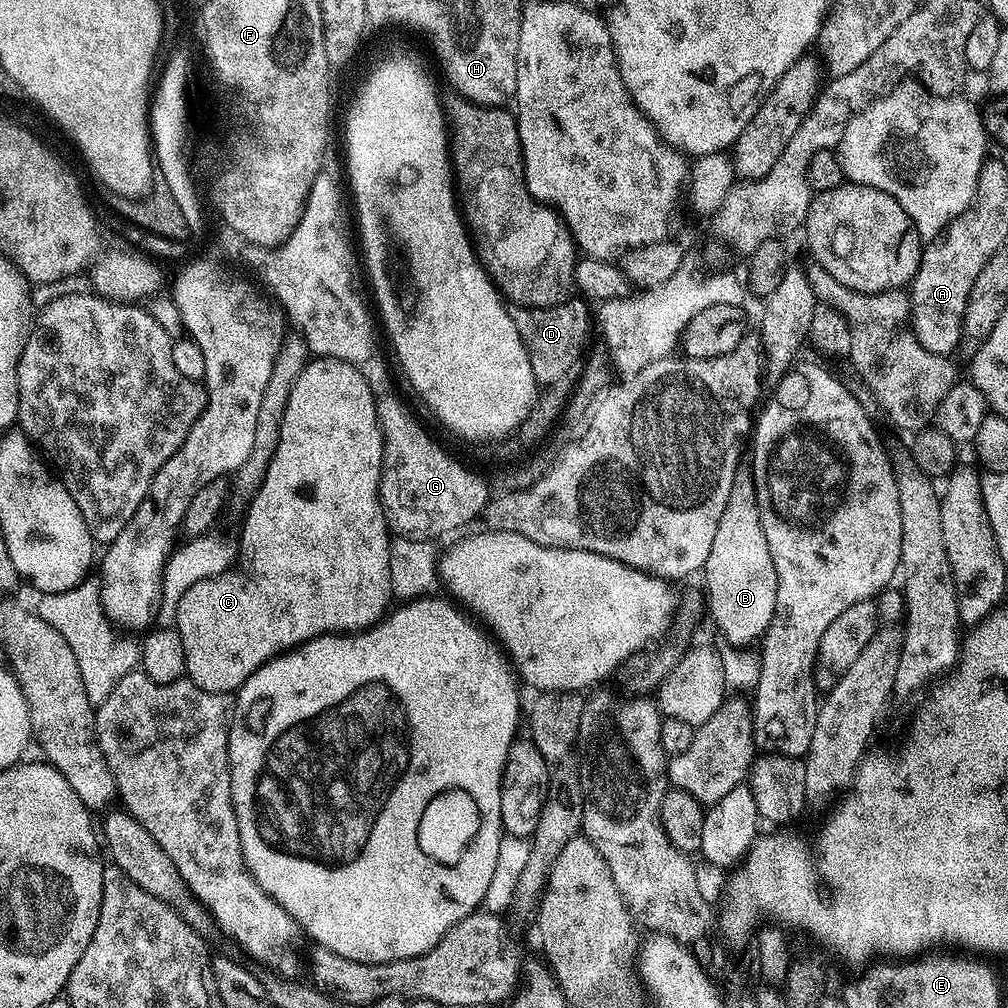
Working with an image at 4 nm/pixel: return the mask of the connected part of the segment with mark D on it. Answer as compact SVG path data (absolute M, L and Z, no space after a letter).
M573 298L549 308L519 306L508 308L510 318L526 346L526 354L530 358L530 370L534 374L537 385L556 384L572 367L575 369L581 363L590 344L588 331L591 328L593 331L594 328L593 321L592 324L588 321L587 306L589 307L583 299Z

